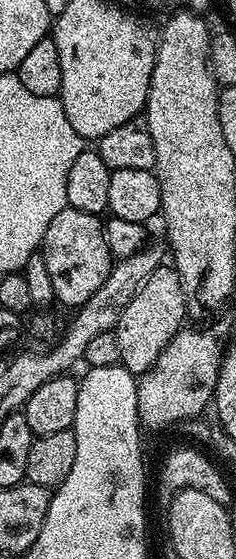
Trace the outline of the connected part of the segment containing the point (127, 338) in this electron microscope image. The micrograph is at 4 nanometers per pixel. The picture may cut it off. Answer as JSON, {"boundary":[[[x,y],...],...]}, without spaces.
{"boundary":[[[164,263],[148,275],[144,287],[132,295],[128,307],[124,307],[124,315],[120,315],[118,324],[114,326],[116,344],[120,347],[120,364],[130,373],[142,374],[156,362],[164,347],[183,328],[187,320],[186,296],[184,287],[180,283],[180,275],[175,271],[173,264]]]}

